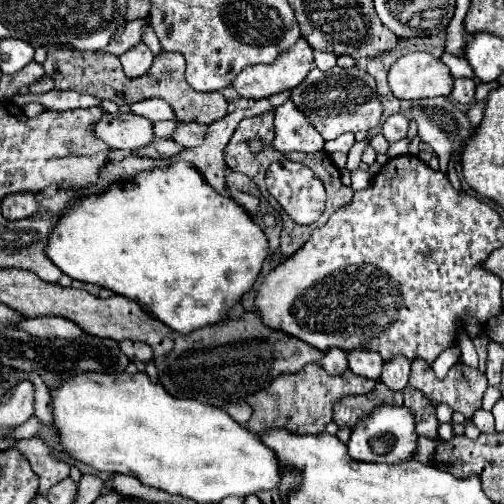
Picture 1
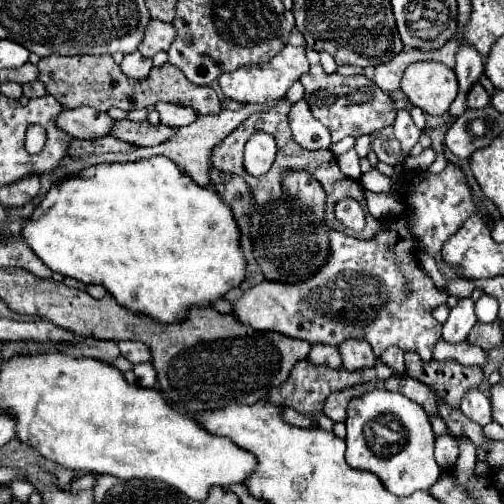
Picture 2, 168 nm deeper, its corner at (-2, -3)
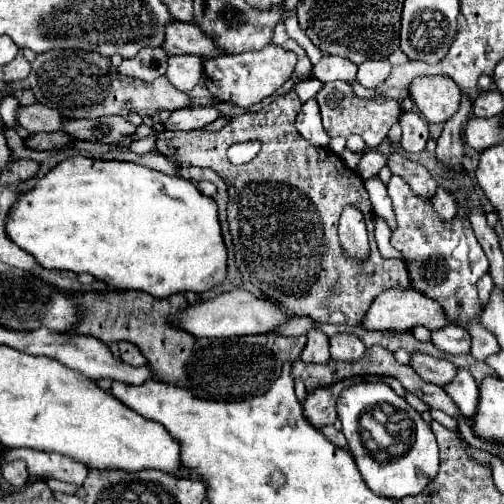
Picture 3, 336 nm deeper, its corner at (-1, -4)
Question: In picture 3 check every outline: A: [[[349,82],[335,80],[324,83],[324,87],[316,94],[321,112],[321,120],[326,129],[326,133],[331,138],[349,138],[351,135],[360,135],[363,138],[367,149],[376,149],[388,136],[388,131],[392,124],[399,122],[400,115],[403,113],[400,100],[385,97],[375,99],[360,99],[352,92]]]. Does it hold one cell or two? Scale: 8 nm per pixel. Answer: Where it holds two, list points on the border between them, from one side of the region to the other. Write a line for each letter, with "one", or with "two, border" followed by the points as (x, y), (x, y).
A: one

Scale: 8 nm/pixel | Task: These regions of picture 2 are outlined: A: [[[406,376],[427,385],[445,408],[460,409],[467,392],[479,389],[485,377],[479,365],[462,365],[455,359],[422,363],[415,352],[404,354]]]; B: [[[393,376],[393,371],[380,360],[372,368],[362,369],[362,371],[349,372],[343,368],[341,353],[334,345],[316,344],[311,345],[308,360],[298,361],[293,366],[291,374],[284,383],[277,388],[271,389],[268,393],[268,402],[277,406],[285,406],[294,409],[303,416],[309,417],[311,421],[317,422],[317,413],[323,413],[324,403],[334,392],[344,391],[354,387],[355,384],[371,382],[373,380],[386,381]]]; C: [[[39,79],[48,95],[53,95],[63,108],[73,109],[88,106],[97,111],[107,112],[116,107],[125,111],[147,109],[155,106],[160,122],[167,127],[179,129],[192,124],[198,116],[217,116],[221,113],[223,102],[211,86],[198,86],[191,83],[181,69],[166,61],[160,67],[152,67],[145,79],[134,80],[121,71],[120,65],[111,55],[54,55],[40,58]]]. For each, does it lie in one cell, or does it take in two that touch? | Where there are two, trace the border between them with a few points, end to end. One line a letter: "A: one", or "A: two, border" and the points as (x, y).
A: one
B: two, border (307, 360), (331, 368), (342, 368)
C: two, border (154, 105), (160, 101), (172, 102), (189, 106), (198, 115)

